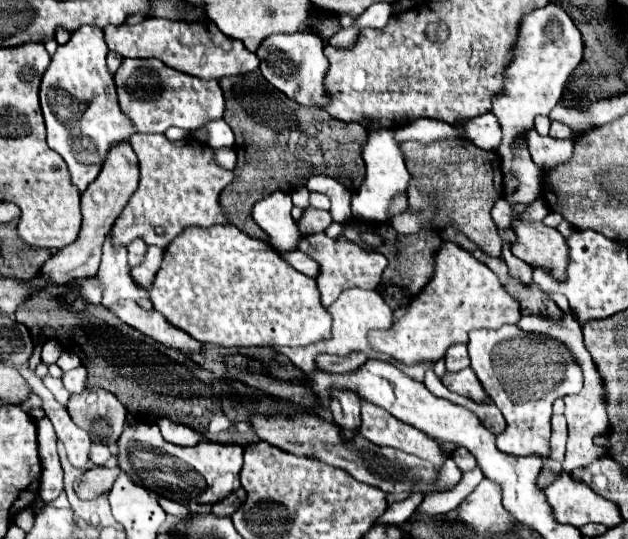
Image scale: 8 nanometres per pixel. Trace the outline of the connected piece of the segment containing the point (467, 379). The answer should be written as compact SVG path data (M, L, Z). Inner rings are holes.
M471 367L463 369L461 373L445 373L443 385L449 391L453 391L457 395L463 395L463 397L469 397L477 403L483 403L485 397L487 397L485 389L481 389L481 381L477 381L477 375L473 373Z

